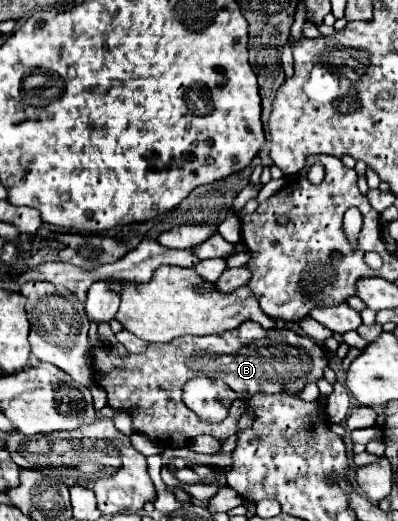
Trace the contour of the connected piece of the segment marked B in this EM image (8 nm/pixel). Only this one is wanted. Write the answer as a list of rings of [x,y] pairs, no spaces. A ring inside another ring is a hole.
[[[245,321],[237,329],[209,335],[209,337],[177,337],[169,345],[149,345],[145,353],[133,357],[113,357],[109,367],[105,355],[117,355],[105,345],[91,345],[91,357],[95,363],[97,385],[107,391],[109,405],[115,409],[133,411],[133,429],[157,441],[167,441],[175,447],[185,447],[197,435],[211,435],[225,441],[235,433],[239,417],[245,413],[243,393],[299,393],[307,383],[323,377],[327,357],[323,347],[313,339],[301,337],[289,329],[261,329],[253,321]],[[207,375],[211,379],[223,379],[233,391],[241,393],[231,405],[227,419],[221,423],[201,421],[181,401],[181,389],[187,379]]]

